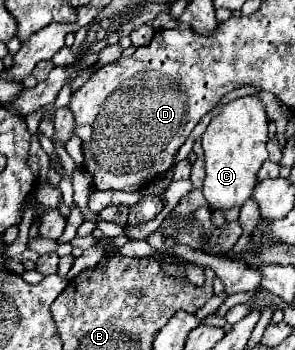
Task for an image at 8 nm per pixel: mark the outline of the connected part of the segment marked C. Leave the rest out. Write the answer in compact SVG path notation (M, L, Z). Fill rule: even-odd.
M240 97L222 107L222 113L214 117L202 135L204 147L204 169L206 179L202 193L216 213L226 213L232 207L242 207L256 185L256 173L268 159L268 117L262 103L254 97Z

